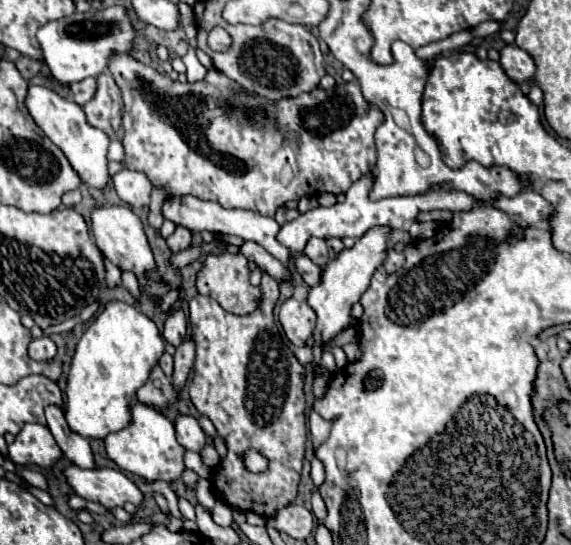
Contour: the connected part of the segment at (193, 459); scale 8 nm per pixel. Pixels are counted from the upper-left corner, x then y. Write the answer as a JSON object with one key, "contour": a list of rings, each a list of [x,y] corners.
{"contour":[[[186,450],[184,464],[186,468],[194,470],[200,477],[206,478],[208,481],[212,482],[212,468],[203,463],[198,453]]]}

